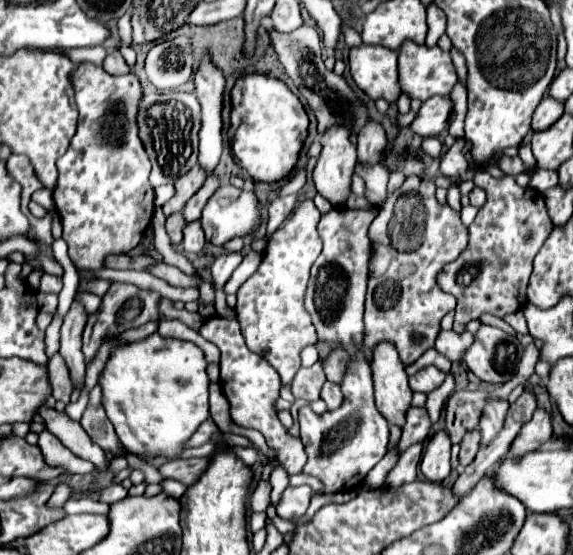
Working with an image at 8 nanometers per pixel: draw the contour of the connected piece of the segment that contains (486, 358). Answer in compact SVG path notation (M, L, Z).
M482 324L462 360L480 380L504 384L516 374L522 354L524 346L508 332Z

